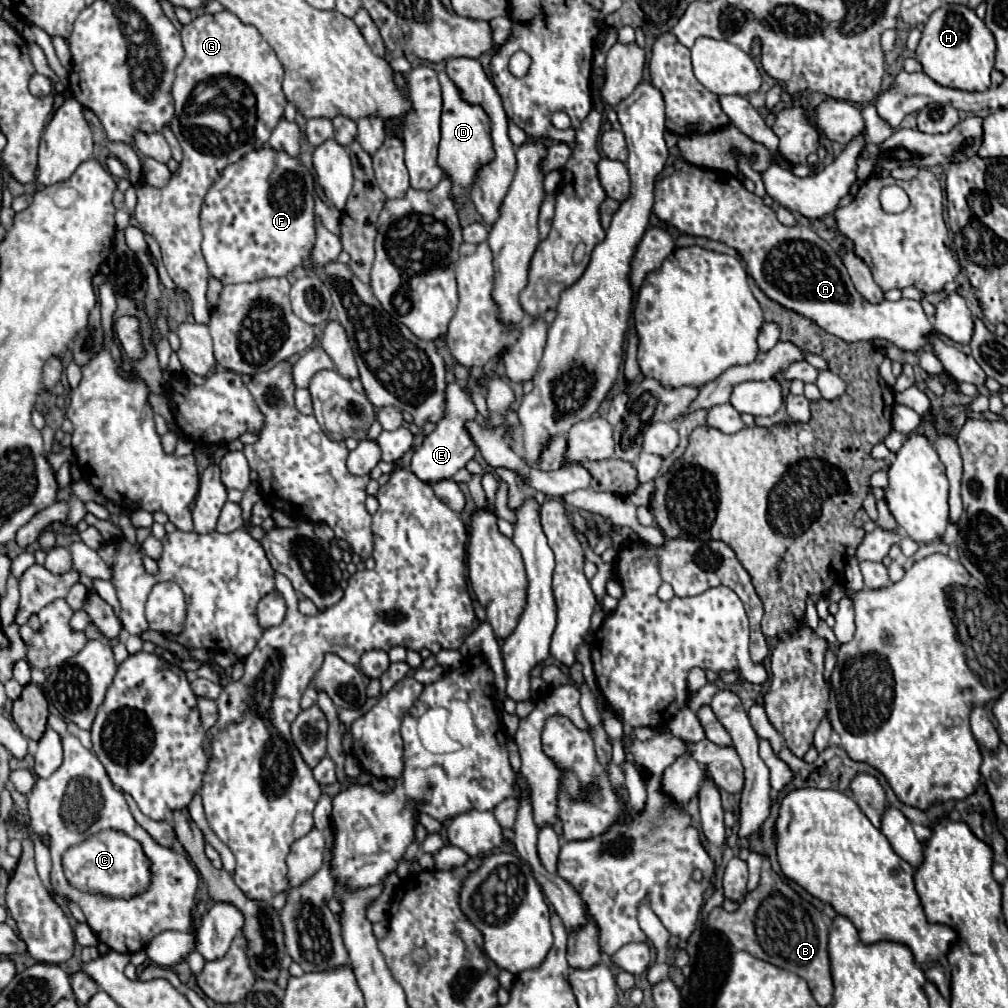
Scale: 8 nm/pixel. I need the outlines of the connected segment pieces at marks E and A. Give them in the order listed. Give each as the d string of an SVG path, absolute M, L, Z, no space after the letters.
M457 364L455 366L455 384L447 386L447 408L445 408L445 418L437 422L437 428L425 438L425 442L421 444L419 450L415 450L413 458L411 458L411 466L409 470L423 482L427 484L435 484L439 480L451 480L459 468L463 468L469 460L473 460L477 448L473 446L473 440L469 438L467 430L465 430L465 420L475 418L477 410L475 404L469 400L469 394L463 390L467 384L467 370Z
M677 160L675 172L655 182L653 212L679 232L719 240L735 248L743 256L747 272L771 300L813 318L823 330L845 342L883 338L905 352L921 352L929 338L937 336L917 300L867 302L855 290L841 256L821 236L809 226L783 226L775 210L749 192L735 174L701 170Z

